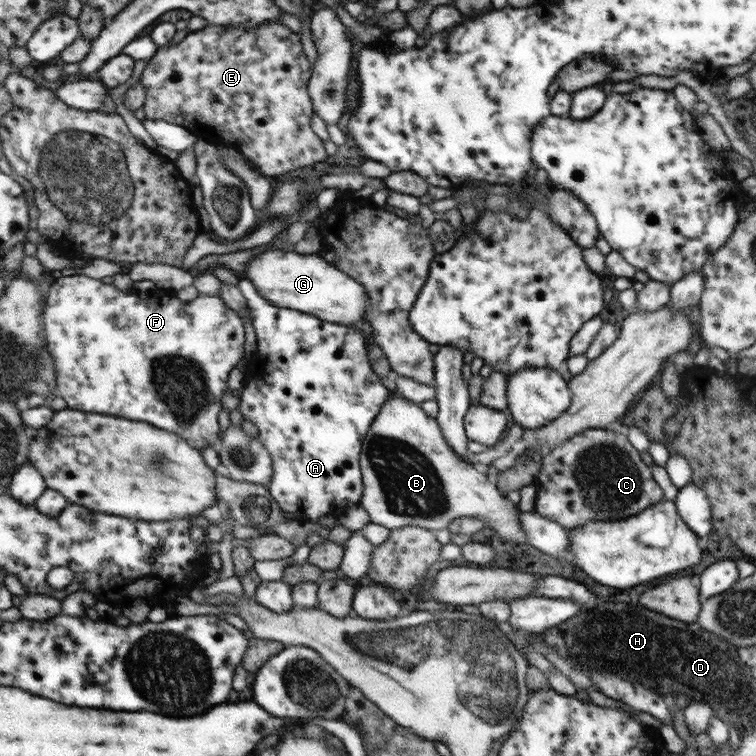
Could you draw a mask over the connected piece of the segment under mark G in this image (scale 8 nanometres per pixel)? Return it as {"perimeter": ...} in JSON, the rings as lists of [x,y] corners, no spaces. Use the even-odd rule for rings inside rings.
{"perimeter":[[[269,247],[247,263],[245,272],[245,278],[274,306],[304,311],[324,322],[352,327],[366,318],[367,306],[371,304],[367,289],[360,281],[356,282],[346,271],[328,264],[316,253],[302,256],[282,248]]]}

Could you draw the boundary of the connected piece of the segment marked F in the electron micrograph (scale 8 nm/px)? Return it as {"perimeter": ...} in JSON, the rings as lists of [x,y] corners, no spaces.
{"perimeter":[[[66,272],[65,276],[55,280],[50,286],[49,301],[46,306],[45,324],[46,338],[50,352],[58,364],[60,370],[60,390],[56,390],[56,396],[66,398],[74,408],[74,410],[88,410],[88,412],[98,412],[98,414],[116,414],[116,416],[126,416],[132,420],[144,420],[144,422],[152,422],[154,426],[164,426],[164,430],[172,430],[184,438],[188,438],[188,442],[198,447],[206,449],[214,444],[216,434],[220,430],[218,426],[218,412],[222,410],[220,398],[226,392],[226,382],[228,382],[228,374],[236,368],[236,364],[240,362],[242,354],[244,354],[244,326],[242,320],[236,316],[236,311],[228,307],[220,296],[209,296],[199,294],[190,302],[182,302],[178,297],[170,298],[170,296],[151,296],[150,298],[142,298],[136,296],[134,292],[124,293],[113,284],[105,284],[98,278],[81,273]]]}

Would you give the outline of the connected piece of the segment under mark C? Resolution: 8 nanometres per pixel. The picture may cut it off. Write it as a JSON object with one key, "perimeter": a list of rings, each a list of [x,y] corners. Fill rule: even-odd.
{"perimeter":[[[588,429],[556,446],[540,460],[540,472],[532,482],[536,485],[534,510],[542,517],[561,524],[566,530],[584,526],[591,520],[619,520],[634,516],[662,500],[662,490],[652,480],[650,468],[624,434],[609,429]]]}

